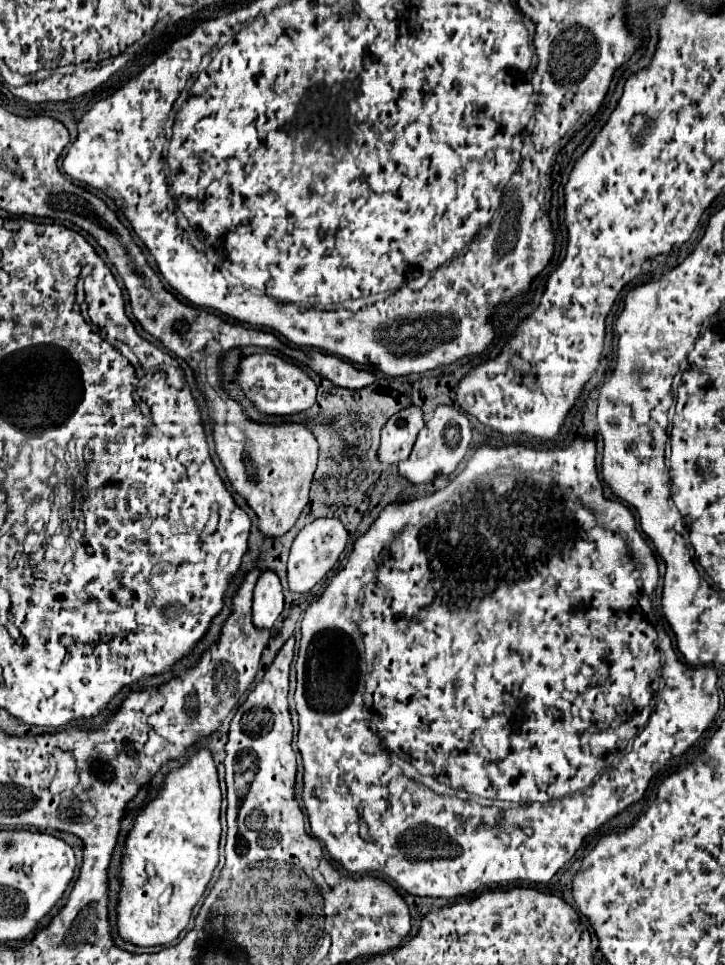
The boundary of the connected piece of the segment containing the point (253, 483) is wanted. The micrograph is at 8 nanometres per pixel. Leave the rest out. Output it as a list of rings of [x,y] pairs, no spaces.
[[[218,387],[218,395],[228,403],[228,419],[224,425],[214,423],[214,427],[212,427],[216,455],[226,471],[232,487],[236,489],[236,493],[240,497],[244,497],[246,503],[250,505],[250,509],[256,513],[260,533],[264,537],[272,537],[272,539],[282,537],[284,533],[290,531],[290,527],[296,523],[296,519],[300,517],[302,509],[308,503],[308,491],[310,491],[310,483],[312,483],[312,475],[314,475],[316,459],[318,459],[318,443],[312,433],[304,433],[304,425],[254,423],[254,421],[246,419],[242,407],[236,401],[232,401],[226,393],[222,393],[220,387]]]

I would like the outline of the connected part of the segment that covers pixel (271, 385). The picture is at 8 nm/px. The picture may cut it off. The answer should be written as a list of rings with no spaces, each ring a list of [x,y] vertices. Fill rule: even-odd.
[[[254,353],[242,357],[238,363],[238,385],[252,405],[264,415],[288,417],[310,409],[316,401],[316,383],[294,363],[284,361],[272,353]]]

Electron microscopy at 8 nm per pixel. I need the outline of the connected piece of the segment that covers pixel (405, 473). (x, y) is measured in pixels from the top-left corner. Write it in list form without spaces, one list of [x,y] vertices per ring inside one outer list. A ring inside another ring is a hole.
[[[440,405],[434,411],[432,419],[428,419],[424,429],[420,431],[410,457],[406,461],[398,463],[400,475],[412,483],[428,483],[440,473],[450,475],[456,469],[456,465],[460,463],[460,459],[466,455],[470,439],[472,439],[472,425],[470,425],[468,417],[462,415],[454,405]]]

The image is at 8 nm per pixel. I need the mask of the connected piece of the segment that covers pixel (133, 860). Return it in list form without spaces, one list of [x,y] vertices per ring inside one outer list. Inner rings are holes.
[[[202,747],[202,749],[198,749],[196,755],[190,757],[184,765],[172,769],[172,771],[164,777],[164,783],[160,785],[158,795],[156,795],[148,805],[144,805],[144,807],[138,811],[138,815],[136,815],[134,821],[132,821],[132,829],[130,829],[128,835],[126,835],[126,843],[124,843],[124,851],[122,851],[122,865],[120,865],[120,893],[118,893],[118,907],[116,907],[116,931],[118,931],[118,935],[120,935],[124,941],[128,941],[128,943],[132,943],[132,945],[140,945],[140,947],[168,945],[168,943],[172,943],[172,941],[180,935],[180,931],[188,925],[190,915],[192,915],[192,909],[194,909],[194,905],[200,901],[200,897],[204,895],[206,885],[208,885],[208,881],[210,881],[210,877],[212,877],[212,871],[214,871],[214,867],[218,865],[218,843],[220,843],[220,831],[222,831],[222,827],[220,827],[220,805],[222,805],[222,795],[220,795],[220,783],[218,783],[216,763],[214,763],[214,757],[212,757],[210,749],[208,749],[208,747]],[[168,889],[172,891],[170,897],[162,897]]]

